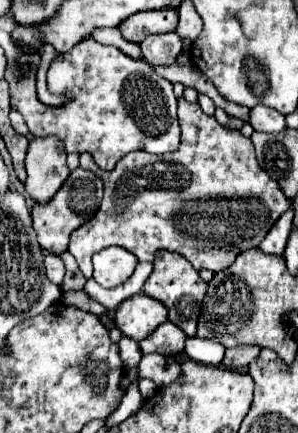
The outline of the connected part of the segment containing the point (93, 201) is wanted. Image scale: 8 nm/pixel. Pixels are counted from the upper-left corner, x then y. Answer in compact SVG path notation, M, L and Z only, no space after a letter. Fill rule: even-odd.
M76 168L74 172L70 172L62 188L52 196L52 200L48 200L46 204L32 202L32 220L40 246L50 254L66 252L70 234L96 214L100 200L102 200L102 180L94 172L84 168Z

